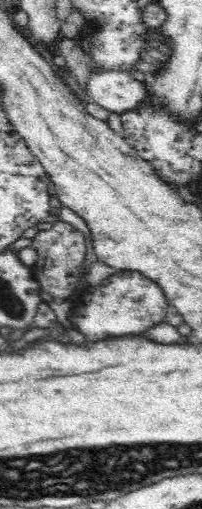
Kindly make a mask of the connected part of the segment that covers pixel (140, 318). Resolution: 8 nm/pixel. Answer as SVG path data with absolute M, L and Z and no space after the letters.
M117 271L76 301L73 325L84 334L87 341L100 341L104 337L138 336L162 322L166 315L166 308L167 298L156 282L149 281L138 271Z

